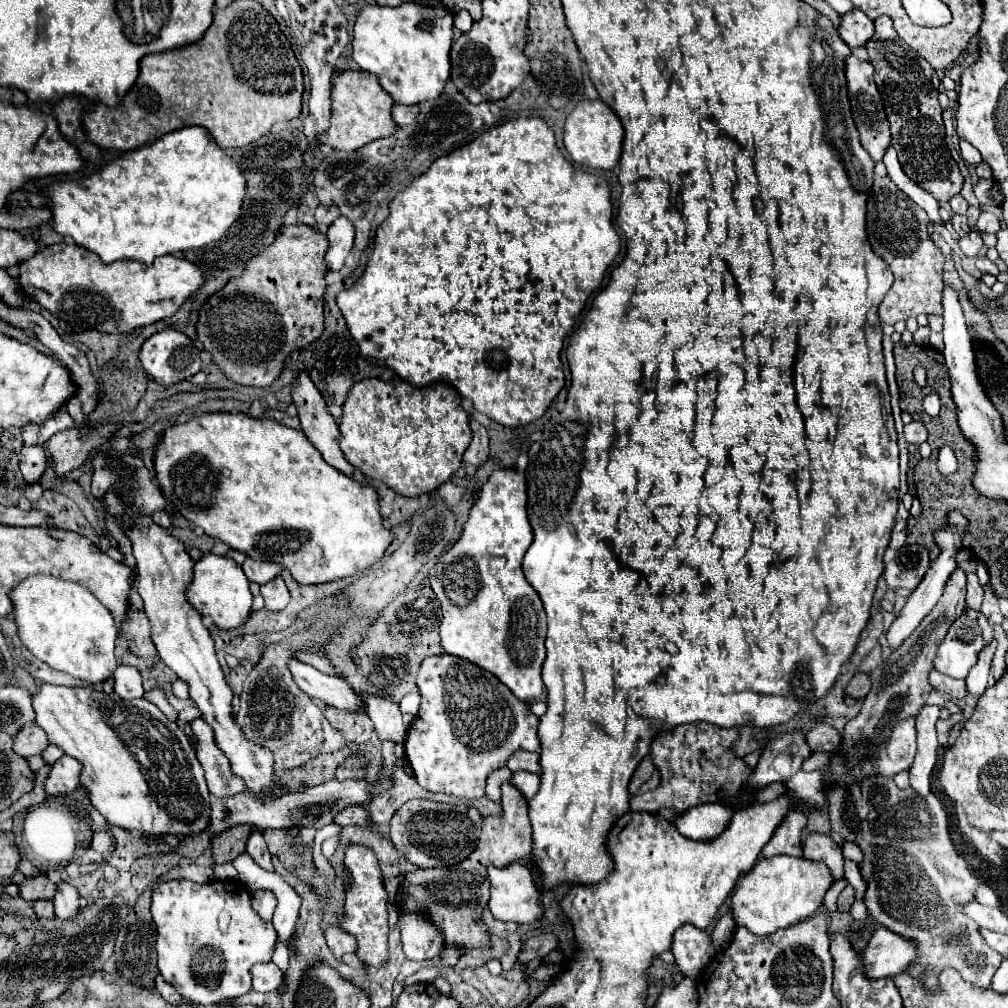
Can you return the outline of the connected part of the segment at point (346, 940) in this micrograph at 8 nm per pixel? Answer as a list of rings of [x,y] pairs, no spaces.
[[[329,925],[327,927],[325,939],[327,939],[327,945],[333,951],[333,955],[335,955],[337,961],[341,961],[341,957],[345,953],[355,953],[355,949],[357,949],[355,937],[349,935],[347,931],[343,931],[341,927],[335,927],[335,925]]]

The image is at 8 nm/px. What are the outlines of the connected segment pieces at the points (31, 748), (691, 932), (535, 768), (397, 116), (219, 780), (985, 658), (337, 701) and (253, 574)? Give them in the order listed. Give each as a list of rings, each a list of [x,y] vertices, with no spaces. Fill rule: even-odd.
[[[37,725],[21,729],[13,739],[15,739],[15,753],[19,753],[21,757],[41,755],[49,747],[47,733]]]
[[[687,923],[675,931],[671,953],[685,977],[697,977],[701,969],[713,959],[715,949],[707,931],[701,931],[695,925]]]
[[[515,751],[511,755],[511,759],[507,761],[507,767],[511,771],[519,771],[519,769],[527,769],[533,773],[539,773],[539,755],[531,753],[531,751]]]
[[[393,105],[391,107],[391,117],[393,117],[393,121],[399,125],[399,127],[403,127],[403,125],[411,125],[411,121],[415,121],[415,117],[419,115],[419,107],[417,105]]]
[[[195,719],[191,727],[195,729],[195,737],[199,737],[199,749],[195,751],[197,751],[199,763],[205,769],[209,791],[215,797],[233,797],[237,793],[243,793],[245,785],[241,777],[233,775],[231,763],[227,761],[223,751],[219,751],[219,747],[215,745],[213,729],[203,719]]]
[[[993,641],[989,647],[985,647],[981,653],[979,653],[979,659],[977,663],[971,667],[965,683],[967,683],[967,693],[973,695],[973,697],[983,697],[987,685],[989,685],[989,669],[991,669],[991,659],[993,659],[993,653],[995,653],[995,647],[997,647],[997,641]]]
[[[291,659],[287,663],[287,669],[291,671],[293,681],[299,685],[299,689],[305,691],[309,697],[321,699],[327,705],[333,705],[343,711],[355,711],[363,707],[363,701],[359,699],[359,695],[351,691],[351,687],[343,679],[325,675],[315,667],[305,665],[297,659]]]
[[[247,557],[245,565],[243,565],[243,571],[245,571],[249,581],[255,581],[255,583],[263,585],[263,583],[269,583],[271,579],[275,579],[277,575],[281,575],[283,565],[279,565],[279,563],[267,563],[267,561],[251,561]]]

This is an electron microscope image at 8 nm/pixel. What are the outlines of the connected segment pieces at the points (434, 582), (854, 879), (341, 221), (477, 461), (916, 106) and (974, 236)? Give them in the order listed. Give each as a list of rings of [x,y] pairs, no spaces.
[[[497,469],[481,487],[469,519],[463,525],[459,541],[431,569],[431,589],[441,603],[441,645],[449,655],[459,655],[471,663],[495,673],[521,701],[533,701],[545,689],[541,681],[541,665],[545,661],[547,619],[539,593],[527,583],[521,561],[533,541],[533,529],[527,515],[525,473],[515,469]]]
[[[845,859],[845,877],[847,877],[847,881],[849,881],[849,885],[853,885],[855,887],[855,891],[857,891],[857,899],[863,899],[863,895],[865,895],[865,881],[861,879],[861,873],[859,873],[859,867],[857,867],[857,863],[855,861],[851,861],[851,859]]]
[[[337,217],[335,223],[327,229],[327,237],[329,237],[329,249],[325,255],[325,265],[327,273],[333,273],[343,267],[345,257],[353,247],[355,231],[351,229],[351,223],[345,221],[345,217]]]
[[[471,417],[471,429],[473,429],[473,441],[463,455],[463,465],[477,469],[485,465],[489,457],[489,437],[487,437],[487,429],[481,423],[477,423],[473,417]]]
[[[885,15],[875,21],[875,35],[867,43],[867,51],[875,67],[875,83],[879,87],[887,119],[891,123],[891,145],[899,155],[903,171],[919,187],[931,191],[939,203],[947,203],[961,191],[963,175],[945,143],[945,127],[937,99],[939,79],[935,69],[899,39],[891,19]]]
[[[971,231],[959,239],[959,245],[967,257],[977,257],[981,247],[983,247],[983,241],[981,241],[981,235],[977,231]]]

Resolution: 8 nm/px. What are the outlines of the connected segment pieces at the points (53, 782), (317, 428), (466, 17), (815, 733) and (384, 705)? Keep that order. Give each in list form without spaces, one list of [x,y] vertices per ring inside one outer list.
[[[63,755],[51,769],[51,775],[45,783],[45,791],[49,795],[71,795],[81,787],[81,765],[69,755]]]
[[[301,373],[297,379],[297,389],[293,391],[293,403],[297,407],[305,437],[319,449],[319,453],[329,465],[353,477],[353,465],[347,463],[347,459],[339,449],[341,433],[339,433],[337,421],[327,411],[327,405],[321,393],[311,383],[307,373]]]
[[[459,11],[459,15],[455,15],[455,27],[461,31],[461,33],[467,33],[473,25],[473,19],[467,11]]]
[[[819,723],[807,733],[807,743],[813,751],[835,751],[841,745],[841,733],[827,723]]]
[[[365,697],[367,699],[367,713],[375,723],[375,731],[381,741],[395,741],[405,743],[407,739],[407,725],[401,719],[401,711],[397,703],[391,703],[383,697]]]

